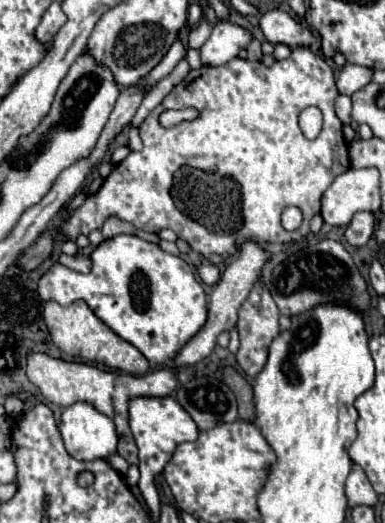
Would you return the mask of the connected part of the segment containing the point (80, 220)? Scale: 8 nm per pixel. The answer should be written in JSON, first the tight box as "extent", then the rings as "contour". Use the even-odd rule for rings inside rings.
{"extent":[60,47,350,265],"contour":[[[306,47],[292,49],[288,59],[276,61],[272,67],[236,57],[220,67],[192,69],[188,77],[178,83],[140,125],[140,139],[144,143],[142,151],[130,151],[130,155],[118,163],[104,179],[100,191],[90,195],[84,205],[70,215],[70,219],[60,229],[60,241],[76,239],[78,233],[88,235],[90,231],[100,229],[104,219],[110,215],[152,233],[168,227],[214,265],[224,263],[246,241],[260,245],[304,239],[310,233],[310,219],[320,213],[324,191],[332,179],[336,179],[336,175],[350,167],[348,145],[342,135],[342,121],[334,111],[336,95],[338,89],[330,65]],[[310,105],[316,105],[324,115],[322,133],[314,141],[306,139],[298,125],[300,111]],[[184,107],[196,107],[200,117],[170,129],[160,125],[158,117],[162,111]],[[288,205],[296,205],[304,213],[302,227],[294,233],[284,231],[280,225],[280,213]]]}

